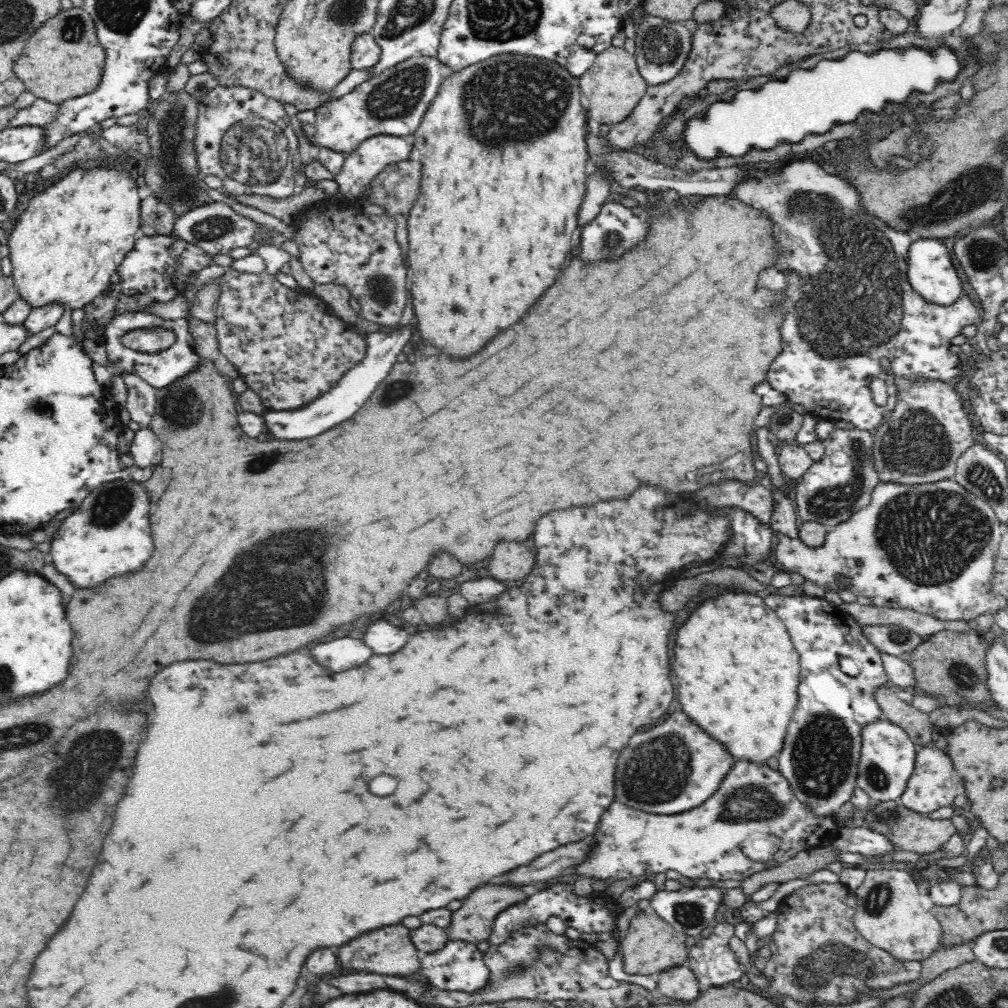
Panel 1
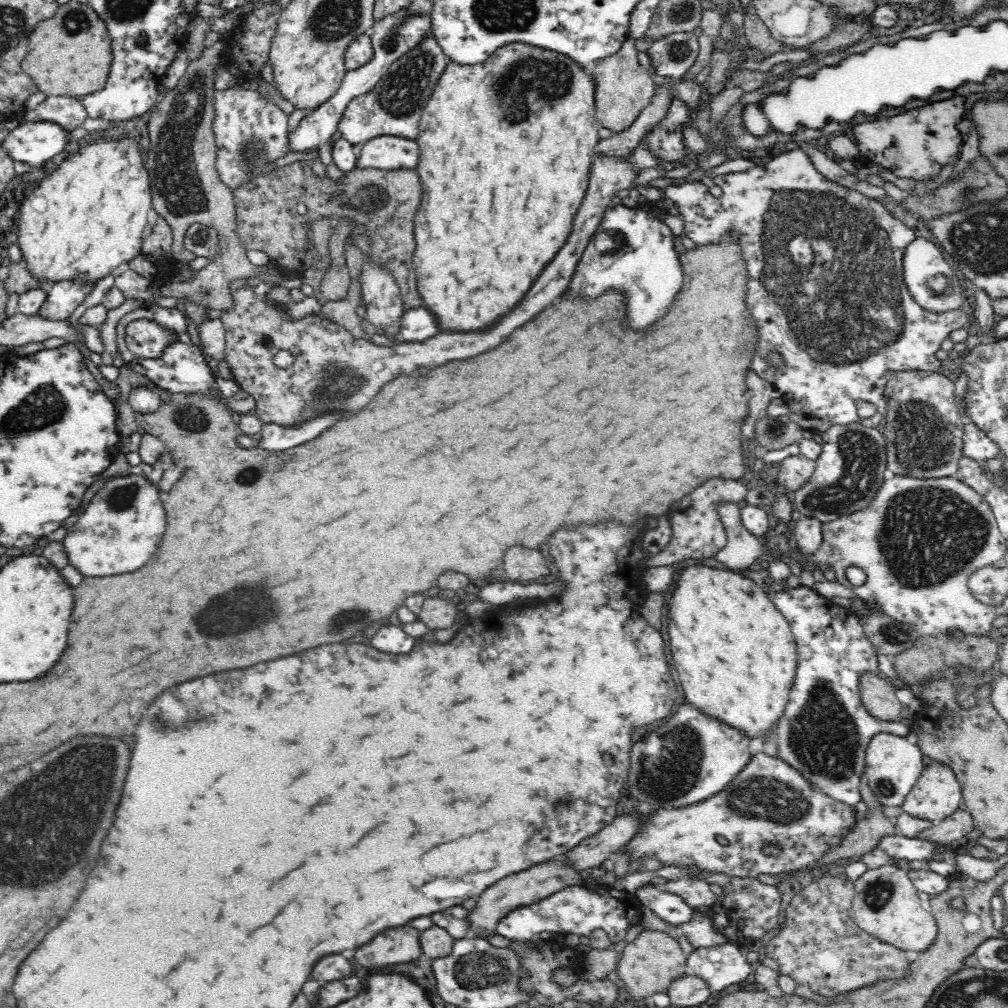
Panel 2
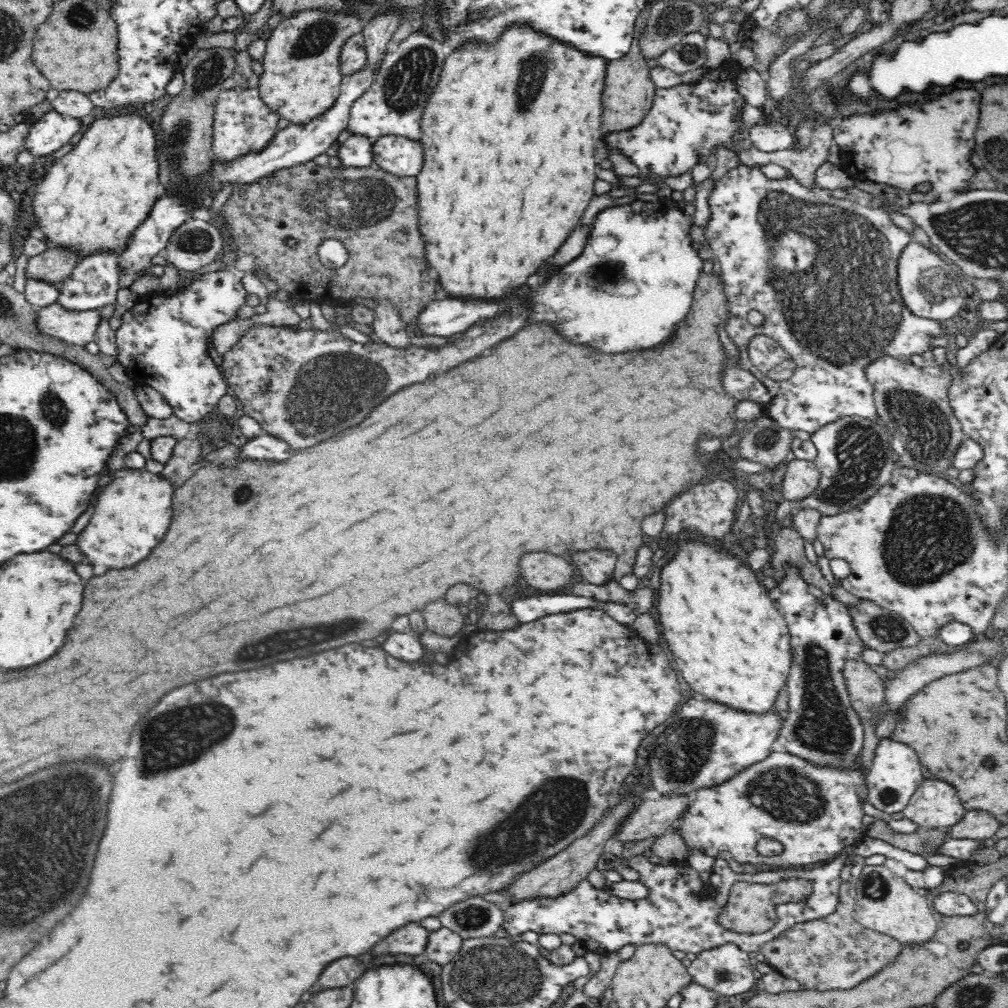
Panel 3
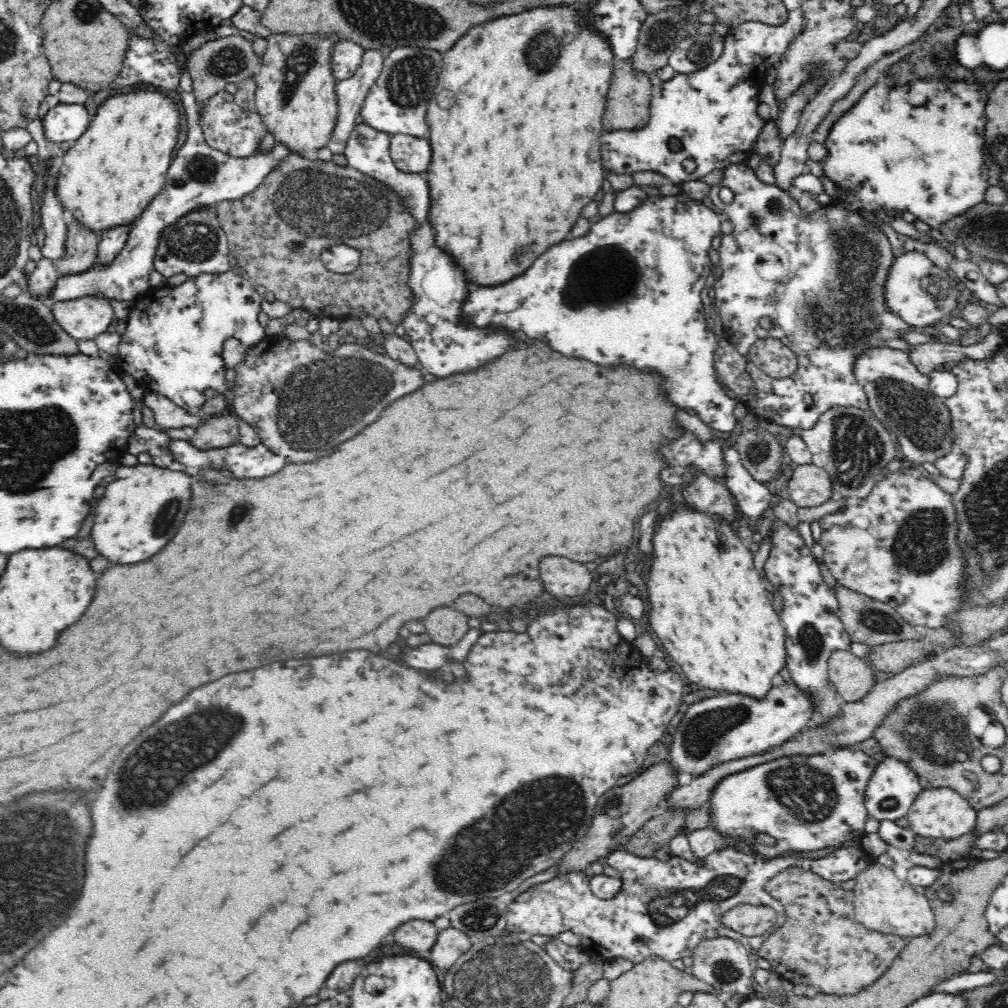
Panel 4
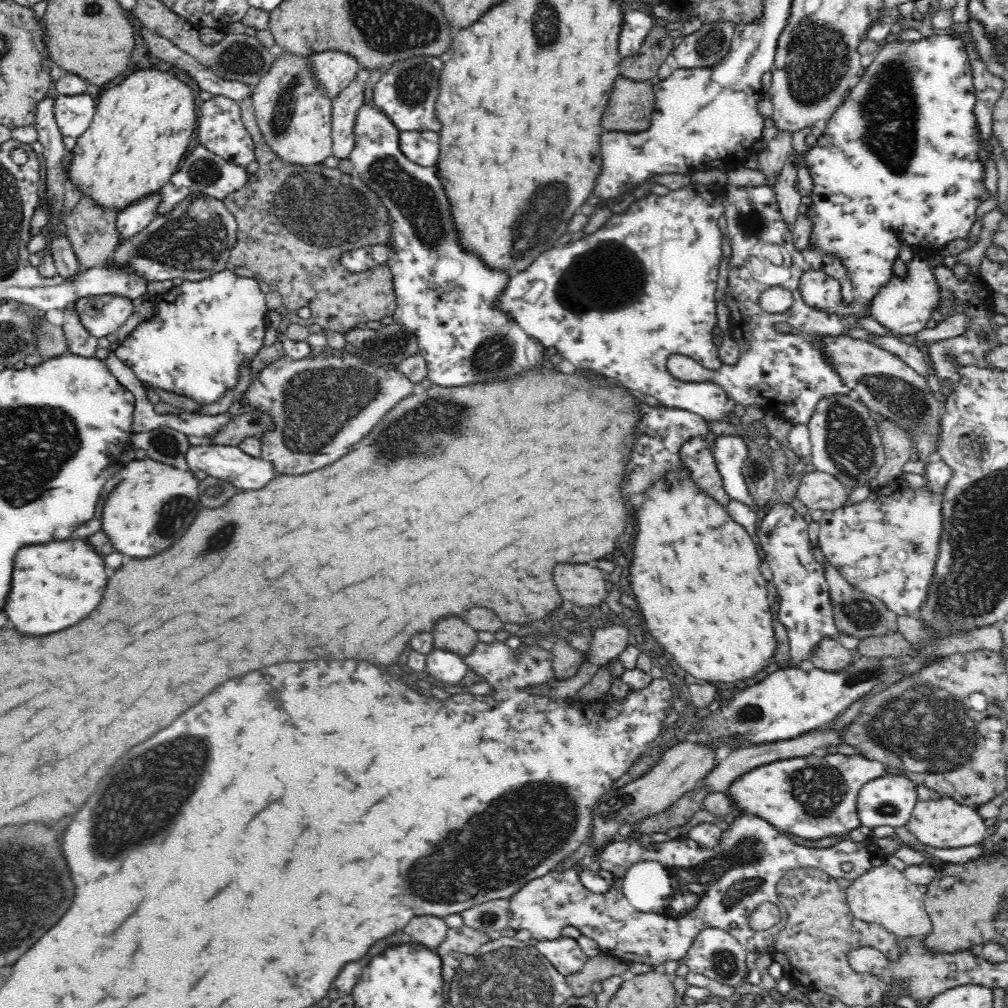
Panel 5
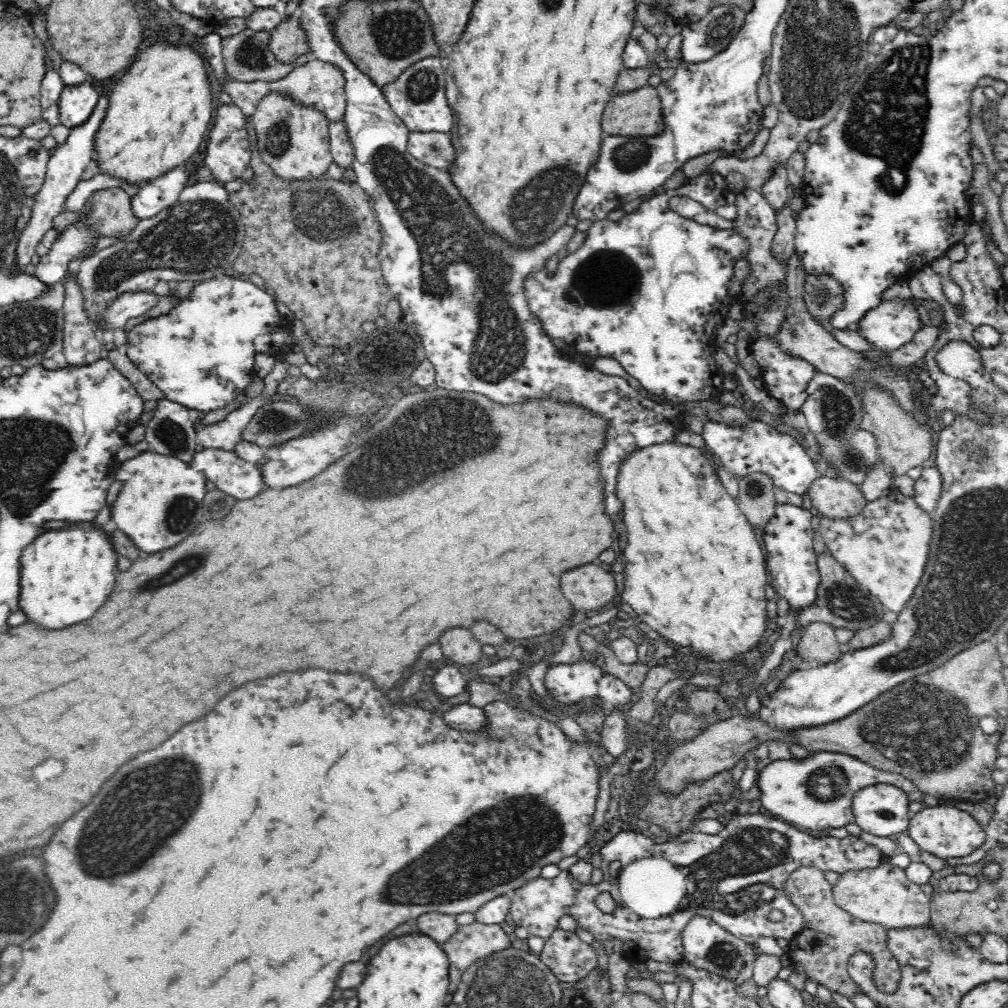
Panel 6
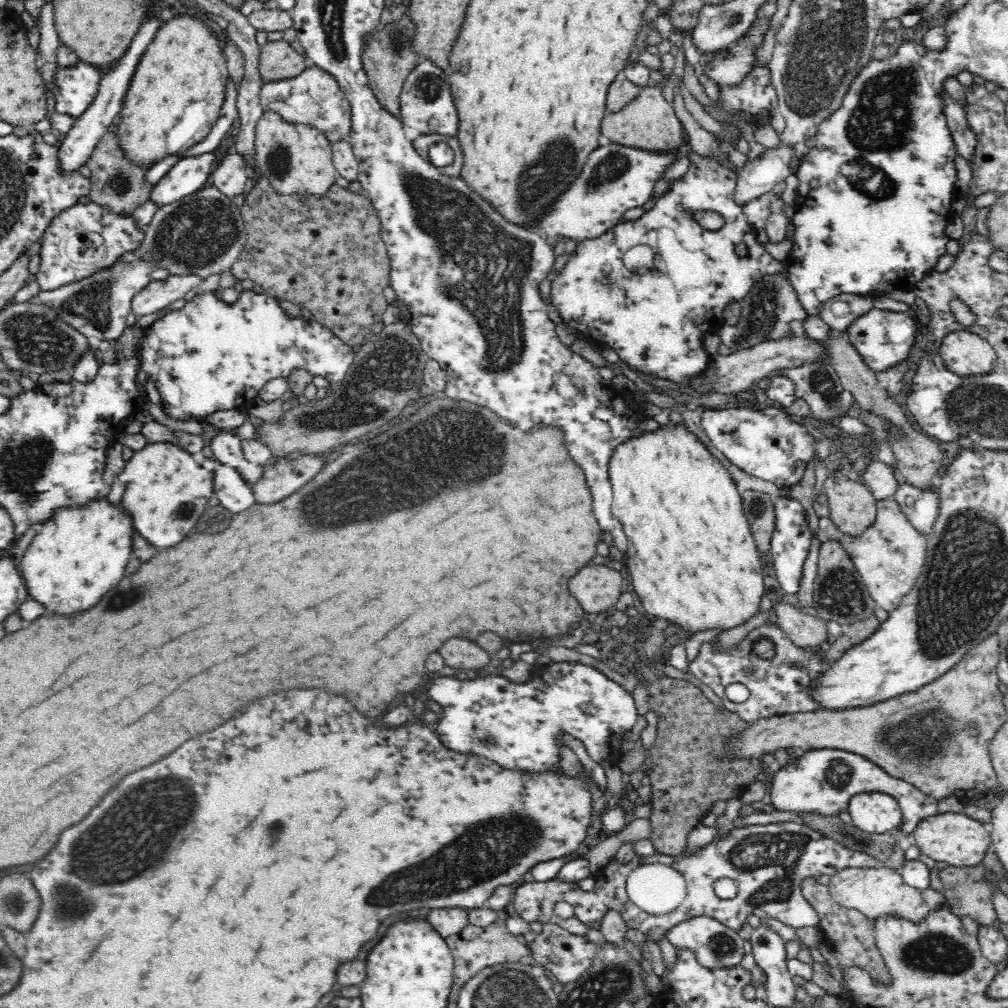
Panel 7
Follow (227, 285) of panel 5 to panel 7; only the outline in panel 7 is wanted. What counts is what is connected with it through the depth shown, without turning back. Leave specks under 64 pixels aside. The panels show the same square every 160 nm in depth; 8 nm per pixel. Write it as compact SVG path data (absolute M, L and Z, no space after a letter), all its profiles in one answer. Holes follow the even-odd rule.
M242 284L238 287L240 292L238 300L234 303L226 303L221 296L216 296L216 290L204 291L196 294L195 297L188 301L182 308L177 310L171 310L169 313L164 314L158 320L152 322L143 330L141 336L141 346L138 352L141 364L140 367L146 372L148 377L156 383L159 394L162 395L162 399L166 404L166 413L170 413L174 420L204 420L204 417L218 411L228 411L231 409L246 409L246 404L254 400L259 396L262 385L271 378L284 375L288 377L292 370L298 370L298 368L304 368L307 372L310 372L312 376L322 376L328 380L334 386L343 380L344 375L348 372L349 366L352 364L354 353L356 348L351 347L348 344L343 344L338 337L334 336L328 329L322 328L321 324L317 324L313 317L308 321L304 321L302 316L290 316L285 311L276 297L268 295L259 289L256 289L250 284Z

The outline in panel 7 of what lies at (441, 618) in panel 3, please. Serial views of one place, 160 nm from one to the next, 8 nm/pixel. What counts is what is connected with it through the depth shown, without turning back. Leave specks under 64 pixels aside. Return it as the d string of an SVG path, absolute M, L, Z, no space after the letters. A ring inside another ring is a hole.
M448 638L448 640L442 644L442 648L440 648L438 652L442 654L445 665L460 670L485 670L492 657L488 654L488 651L484 650L477 642L466 640L466 638Z

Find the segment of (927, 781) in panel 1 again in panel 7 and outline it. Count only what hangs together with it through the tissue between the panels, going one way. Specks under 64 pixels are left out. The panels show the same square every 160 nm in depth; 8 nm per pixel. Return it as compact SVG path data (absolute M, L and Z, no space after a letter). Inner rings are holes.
M967 811L942 812L923 818L913 830L919 852L936 862L945 861L952 866L974 866L988 852L991 844L989 826L970 817Z

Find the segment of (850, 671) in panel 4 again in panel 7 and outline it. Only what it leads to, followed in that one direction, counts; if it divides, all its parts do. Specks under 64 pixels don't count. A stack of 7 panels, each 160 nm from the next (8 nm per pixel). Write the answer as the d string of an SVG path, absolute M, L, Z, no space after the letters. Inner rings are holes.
M781 599L774 612L777 615L777 622L775 623L780 629L782 629L785 635L800 648L818 648L822 644L828 642L828 623L824 619L818 618L813 615L807 615L800 608L796 608L792 604L788 604Z

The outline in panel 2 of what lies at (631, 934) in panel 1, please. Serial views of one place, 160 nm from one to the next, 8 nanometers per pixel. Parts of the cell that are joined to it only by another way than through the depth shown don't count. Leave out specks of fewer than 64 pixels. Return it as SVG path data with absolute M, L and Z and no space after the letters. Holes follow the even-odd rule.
M642 929L632 943L622 950L621 959L617 964L619 984L625 990L625 996L633 998L632 1001L637 1003L639 1000L649 1000L651 994L656 991L667 992L668 985L675 978L687 974L687 952L670 934L660 930Z

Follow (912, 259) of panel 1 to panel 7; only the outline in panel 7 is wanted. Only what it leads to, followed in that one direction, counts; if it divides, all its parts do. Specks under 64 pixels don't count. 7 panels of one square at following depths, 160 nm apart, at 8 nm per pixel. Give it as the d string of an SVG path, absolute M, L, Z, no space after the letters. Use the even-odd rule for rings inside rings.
M872 307L848 326L846 335L854 348L862 355L864 361L870 365L870 368L880 374L890 365L908 357L908 352L910 352L910 348L914 344L916 330L918 330L919 325L916 315L909 317L907 312L894 312L888 309Z

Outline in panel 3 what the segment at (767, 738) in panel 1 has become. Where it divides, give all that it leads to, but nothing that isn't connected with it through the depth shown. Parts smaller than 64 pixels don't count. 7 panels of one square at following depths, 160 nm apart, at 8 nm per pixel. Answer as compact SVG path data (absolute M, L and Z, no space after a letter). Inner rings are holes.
M684 538L688 542L684 542L680 546L680 552L674 556L674 560L662 570L662 586L660 586L660 594L658 594L658 614L660 614L660 622L662 622L662 632L664 632L664 638L674 654L674 668L680 672L680 676L688 682L690 690L692 692L698 692L702 694L706 700L717 702L727 706L727 708L737 710L737 712L746 712L753 714L766 714L768 710L773 710L774 704L776 704L776 698L780 694L780 690L784 688L787 683L788 676L790 674L790 668L792 668L792 648L791 634L789 633L789 627L784 620L784 617L780 614L780 611L773 606L772 599L769 597L771 591L767 589L761 581L757 572L754 572L744 561L740 561L736 554L724 550L726 554L718 554L712 546L708 546L708 543L700 542L694 538Z

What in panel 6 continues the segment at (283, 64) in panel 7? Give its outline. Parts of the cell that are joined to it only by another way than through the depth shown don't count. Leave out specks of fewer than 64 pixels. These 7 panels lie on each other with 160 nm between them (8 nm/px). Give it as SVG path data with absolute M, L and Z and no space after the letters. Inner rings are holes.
M295 15L283 18L272 30L270 49L284 62L294 62L303 54L311 55L310 39Z

